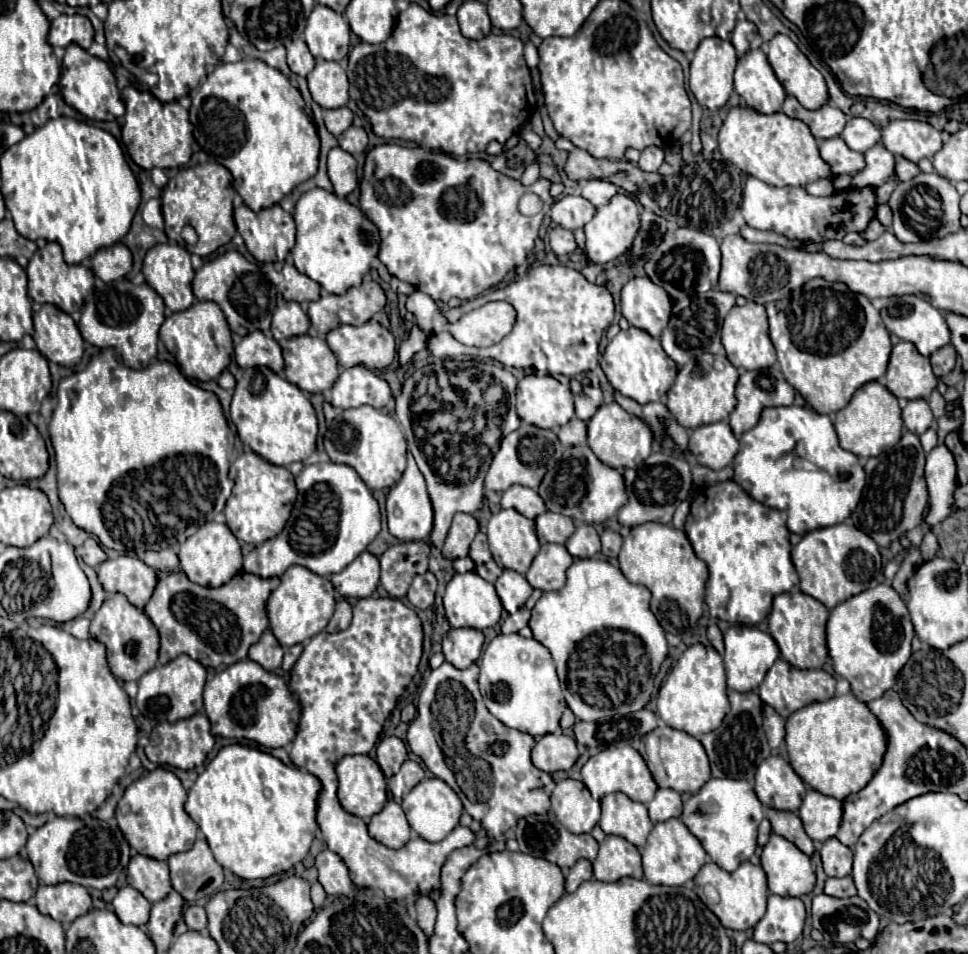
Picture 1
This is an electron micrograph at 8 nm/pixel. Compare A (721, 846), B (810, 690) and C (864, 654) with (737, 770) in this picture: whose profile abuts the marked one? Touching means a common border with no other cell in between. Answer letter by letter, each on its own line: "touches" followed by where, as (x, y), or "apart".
A: touches (732, 778)
B: touches (760, 697)
C: apart

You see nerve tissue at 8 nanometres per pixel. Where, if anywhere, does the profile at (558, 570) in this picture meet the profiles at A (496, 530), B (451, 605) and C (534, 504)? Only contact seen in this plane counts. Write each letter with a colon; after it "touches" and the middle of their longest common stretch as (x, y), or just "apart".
A: touches (533, 560)
B: apart
C: apart

